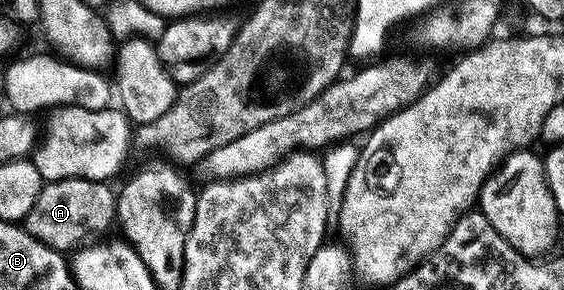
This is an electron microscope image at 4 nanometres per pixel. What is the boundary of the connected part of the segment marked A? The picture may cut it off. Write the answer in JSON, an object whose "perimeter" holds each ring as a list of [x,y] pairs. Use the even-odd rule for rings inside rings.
{"perimeter":[[[86,178],[45,182],[39,192],[39,200],[35,200],[31,212],[23,219],[25,231],[52,250],[72,251],[78,244],[86,241],[84,238],[88,230],[105,230],[109,225],[114,225],[115,194],[107,187],[105,182],[92,182]]]}

